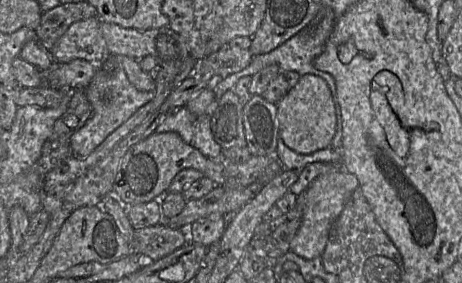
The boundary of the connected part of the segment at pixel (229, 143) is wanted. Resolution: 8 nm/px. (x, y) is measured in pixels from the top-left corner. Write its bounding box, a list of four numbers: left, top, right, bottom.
[211,90,245,149]

